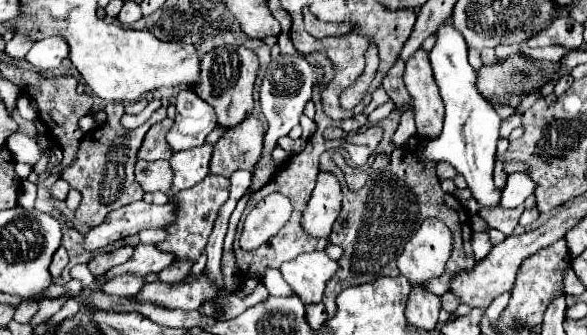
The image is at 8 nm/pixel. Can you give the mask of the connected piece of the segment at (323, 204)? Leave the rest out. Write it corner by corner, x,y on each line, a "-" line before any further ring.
319,172
313,196
303,212
301,224
309,236
327,238
341,208
341,184
333,172

